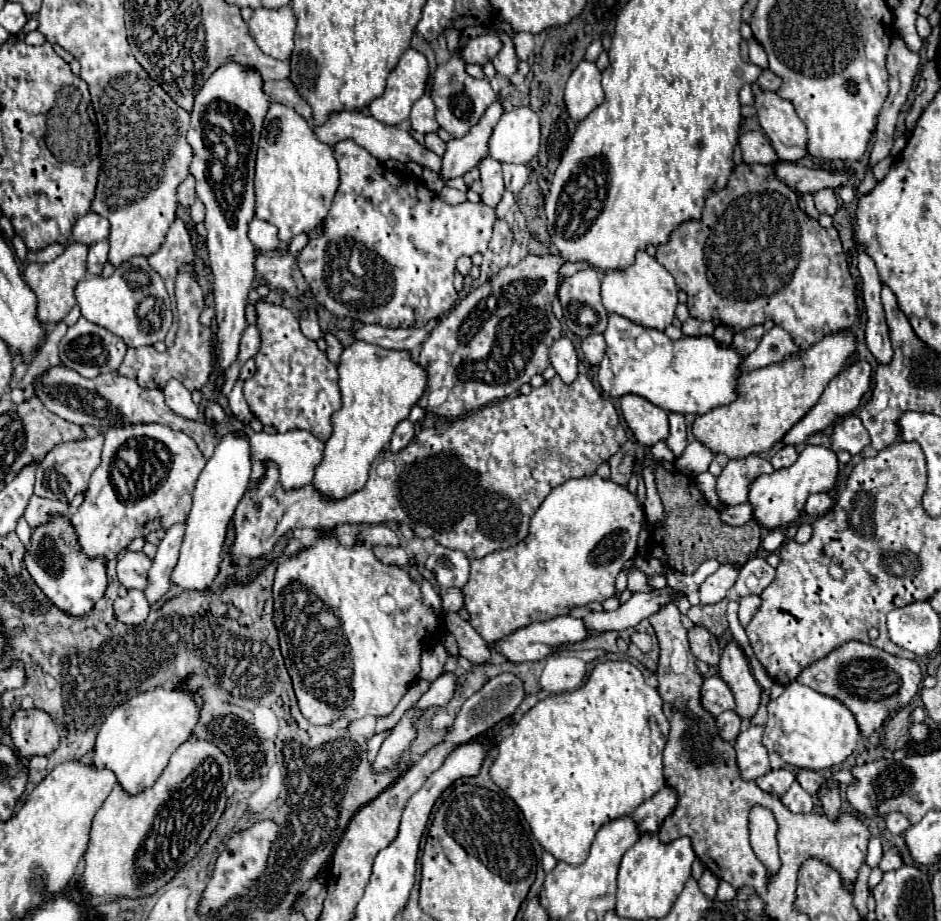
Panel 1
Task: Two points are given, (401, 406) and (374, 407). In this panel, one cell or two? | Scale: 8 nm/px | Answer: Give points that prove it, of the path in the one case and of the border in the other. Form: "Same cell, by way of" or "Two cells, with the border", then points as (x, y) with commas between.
Same cell, by way of (395, 412), (379, 419)

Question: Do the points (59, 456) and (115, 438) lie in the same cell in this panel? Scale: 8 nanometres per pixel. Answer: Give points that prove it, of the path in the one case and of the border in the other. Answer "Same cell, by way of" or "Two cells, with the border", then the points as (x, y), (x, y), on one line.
Two cells, with the border (84, 493), (87, 491), (93, 472), (97, 469), (97, 466), (99, 466), (100, 464), (101, 452), (105, 441), (104, 433)

